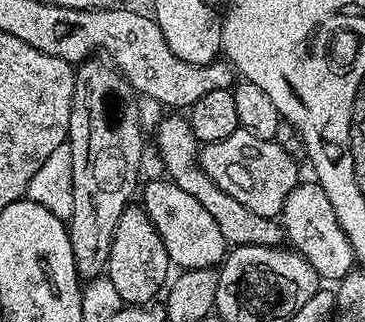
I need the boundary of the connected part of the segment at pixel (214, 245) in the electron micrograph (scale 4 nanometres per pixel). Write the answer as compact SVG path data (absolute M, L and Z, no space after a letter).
M163 179L147 185L145 182L140 189L140 204L160 239L164 239L164 251L168 251L171 266L179 270L213 269L226 260L228 244L219 224L198 199L182 191L174 181Z

